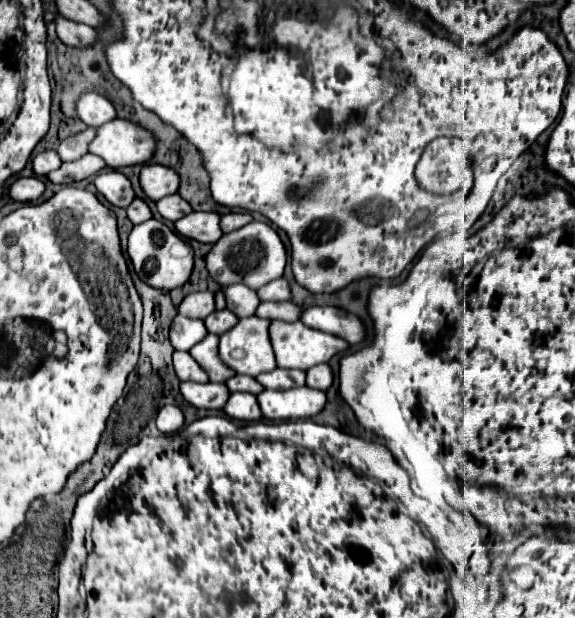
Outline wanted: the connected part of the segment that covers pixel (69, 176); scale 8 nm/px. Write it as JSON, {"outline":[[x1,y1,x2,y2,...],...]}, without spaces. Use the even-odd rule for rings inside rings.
{"outline":[[86,154,74,162,62,162,58,170,48,174,48,180,54,184,72,184,98,174,102,168,106,168,106,162,102,158,94,154]]}

